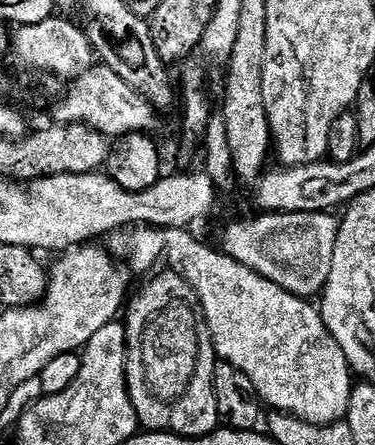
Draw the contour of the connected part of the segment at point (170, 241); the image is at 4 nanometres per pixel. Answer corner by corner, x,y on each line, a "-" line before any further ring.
185,228
134,229
129,238
128,269
132,273
134,270
137,274
148,275
160,258
166,258
173,265
170,267
193,285
197,300
201,304
201,317
205,320
205,328
211,336
218,359
239,368
239,372
244,372
251,384
255,384
255,392
266,407
273,406
269,408
295,416
307,424
326,426
342,421
349,413
349,400
355,378
343,348
331,336
321,319
320,309
312,301
288,294
283,288
279,288
279,284
259,276
220,249
212,250
211,247
204,246
189,233

